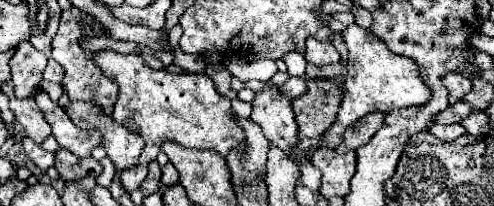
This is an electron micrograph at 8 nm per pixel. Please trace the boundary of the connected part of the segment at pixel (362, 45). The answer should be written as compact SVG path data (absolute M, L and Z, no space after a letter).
M357 23L347 27L341 35L349 49L349 59L347 59L347 77L343 83L345 91L339 103L337 119L327 129L327 141L331 149L341 145L345 129L353 125L357 119L365 117L367 113L373 113L373 111L389 113L401 107L425 105L431 99L431 89L423 83L419 75L419 67L413 59L389 51L381 39L377 39L369 29L363 29Z

